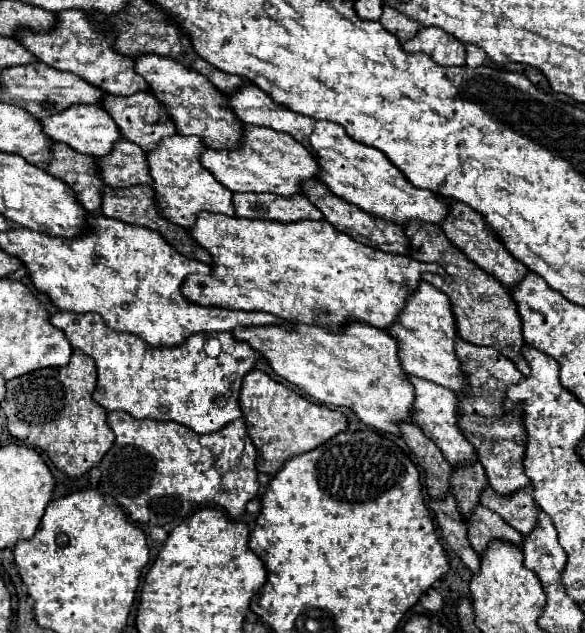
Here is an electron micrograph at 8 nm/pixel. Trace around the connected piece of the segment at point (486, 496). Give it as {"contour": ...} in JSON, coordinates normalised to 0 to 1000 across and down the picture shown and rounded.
{"contour":[[[909,766],[885,773],[875,782],[851,782],[841,769],[827,769],[821,779],[821,798],[851,810],[872,833],[903,845],[916,833],[916,810],[920,801],[909,788]]]}

